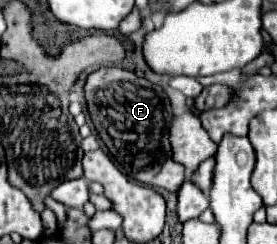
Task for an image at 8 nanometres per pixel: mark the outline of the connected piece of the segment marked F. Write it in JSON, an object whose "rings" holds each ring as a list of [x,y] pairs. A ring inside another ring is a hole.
{"rings":[[[102,66],[88,74],[84,82],[84,96],[92,124],[114,158],[114,164],[126,176],[142,184],[176,192],[184,182],[184,168],[170,156],[168,128],[172,108],[164,90],[120,66]],[[116,102],[120,102],[120,106],[116,106]]]}

